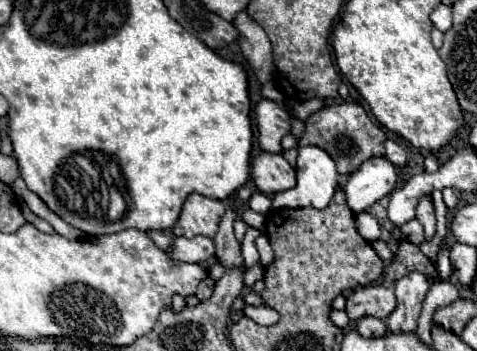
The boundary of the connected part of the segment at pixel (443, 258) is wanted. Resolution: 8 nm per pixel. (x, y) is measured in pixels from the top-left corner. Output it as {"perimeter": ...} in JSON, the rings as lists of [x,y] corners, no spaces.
{"perimeter":[[[444,240],[440,244],[440,250],[438,250],[438,272],[442,274],[440,280],[448,280],[448,276],[452,274],[452,266],[450,266],[450,260],[448,260],[448,254],[450,254],[450,248],[448,248],[448,242]]]}

